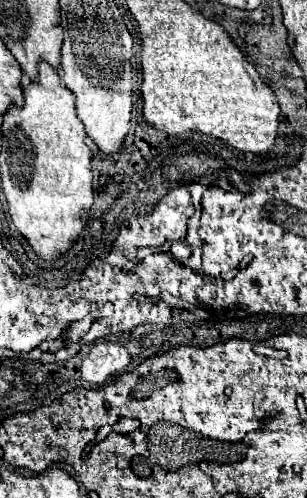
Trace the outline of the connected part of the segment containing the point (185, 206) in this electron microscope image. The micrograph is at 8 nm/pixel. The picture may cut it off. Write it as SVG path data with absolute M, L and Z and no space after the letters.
M182 185L174 191L170 191L156 207L150 215L146 217L134 217L128 225L128 239L134 245L134 239L140 247L146 245L162 245L164 239L172 239L172 243L177 241L184 241L186 233L188 233L188 219L194 215L194 205L192 205L192 197L190 197L190 189L188 185Z

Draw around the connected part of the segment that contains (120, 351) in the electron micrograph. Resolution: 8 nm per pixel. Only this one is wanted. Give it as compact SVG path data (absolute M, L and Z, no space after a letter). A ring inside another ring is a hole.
M98 341L90 347L81 366L81 377L92 385L104 385L112 375L126 371L130 353L122 343Z

